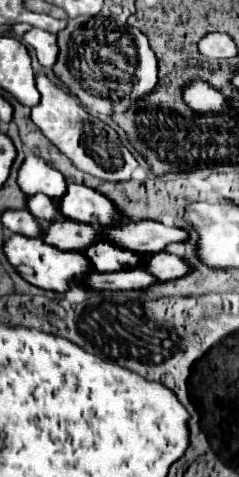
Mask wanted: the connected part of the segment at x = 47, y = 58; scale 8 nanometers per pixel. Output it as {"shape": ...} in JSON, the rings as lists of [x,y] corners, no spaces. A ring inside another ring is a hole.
{"shape":[[[31,28],[23,36],[23,40],[35,48],[41,66],[53,66],[55,64],[55,58],[57,58],[57,40],[55,40],[53,34],[49,34],[45,30],[39,30],[39,28]]]}

